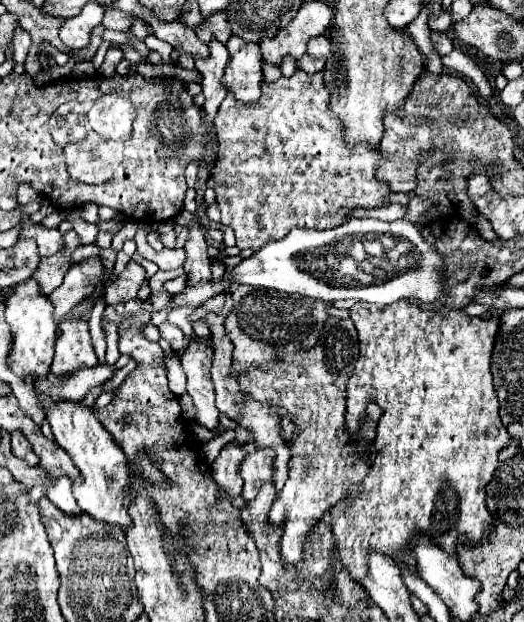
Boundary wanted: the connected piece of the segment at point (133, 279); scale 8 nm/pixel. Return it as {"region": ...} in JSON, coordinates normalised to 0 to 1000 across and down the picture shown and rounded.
{"region":[[[248,416],[237,439],[229,442],[229,449],[202,461],[202,487],[221,494],[229,484],[256,481],[275,449],[279,449],[275,429],[267,423],[260,423],[256,416]]]}

